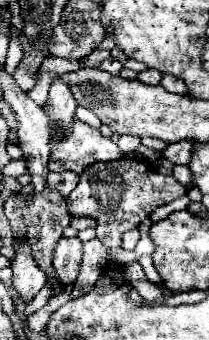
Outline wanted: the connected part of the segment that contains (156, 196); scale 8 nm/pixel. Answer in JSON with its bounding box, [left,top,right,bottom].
[66,158,186,248]

